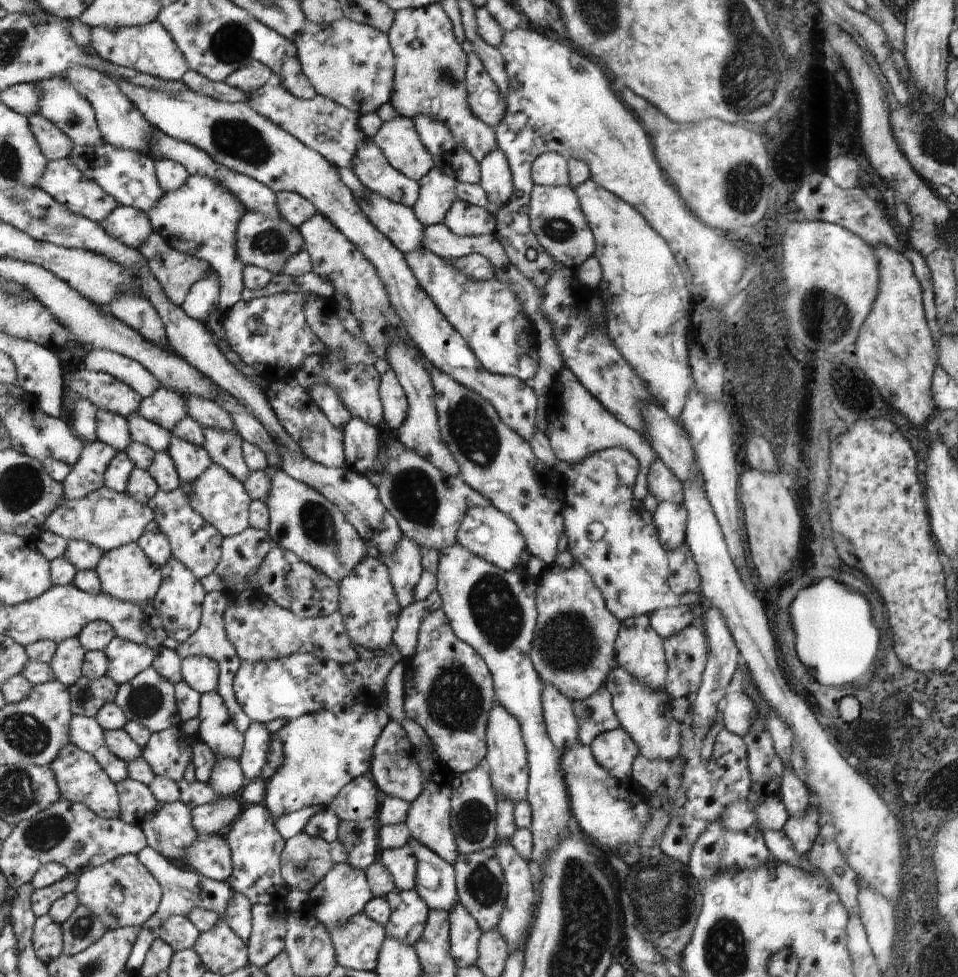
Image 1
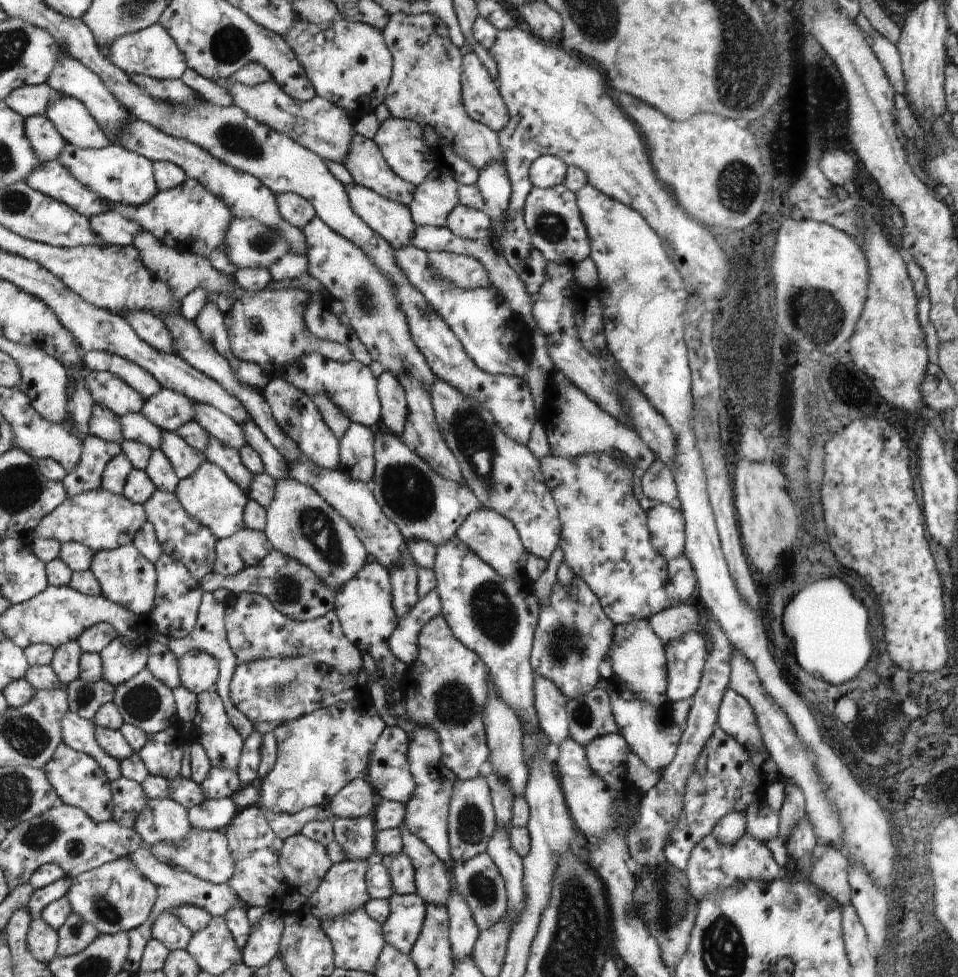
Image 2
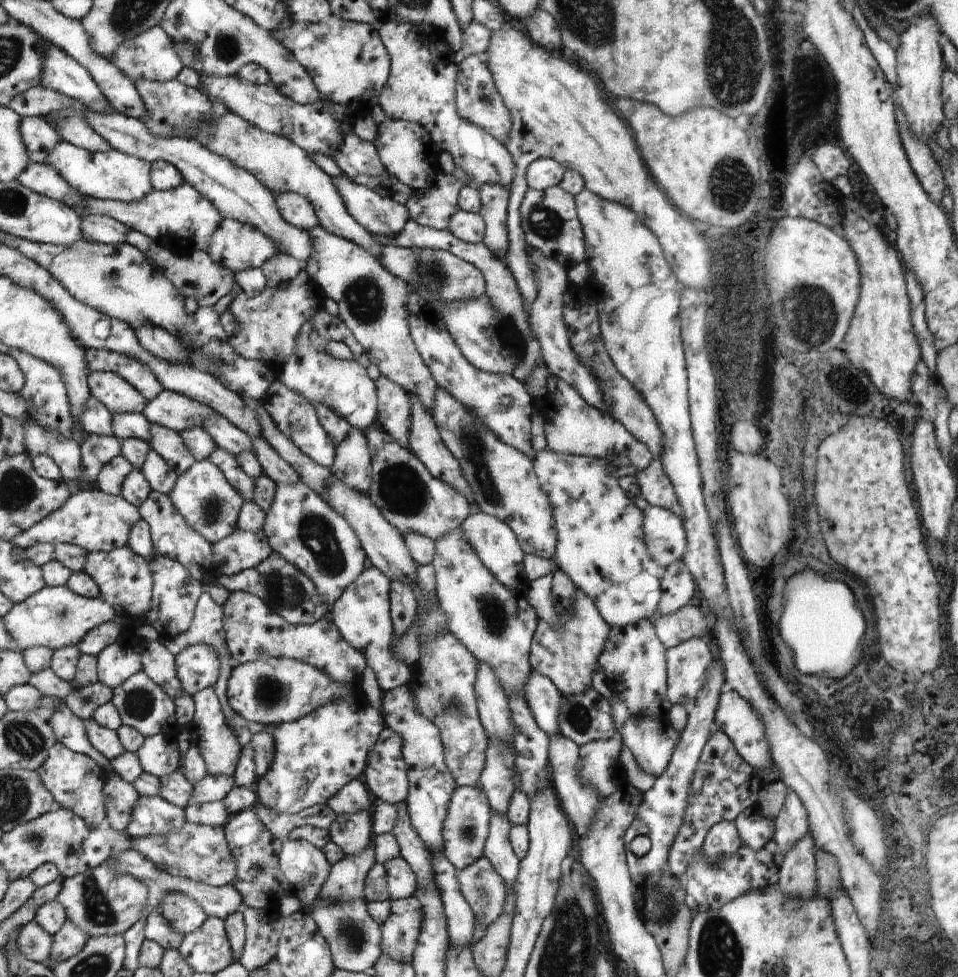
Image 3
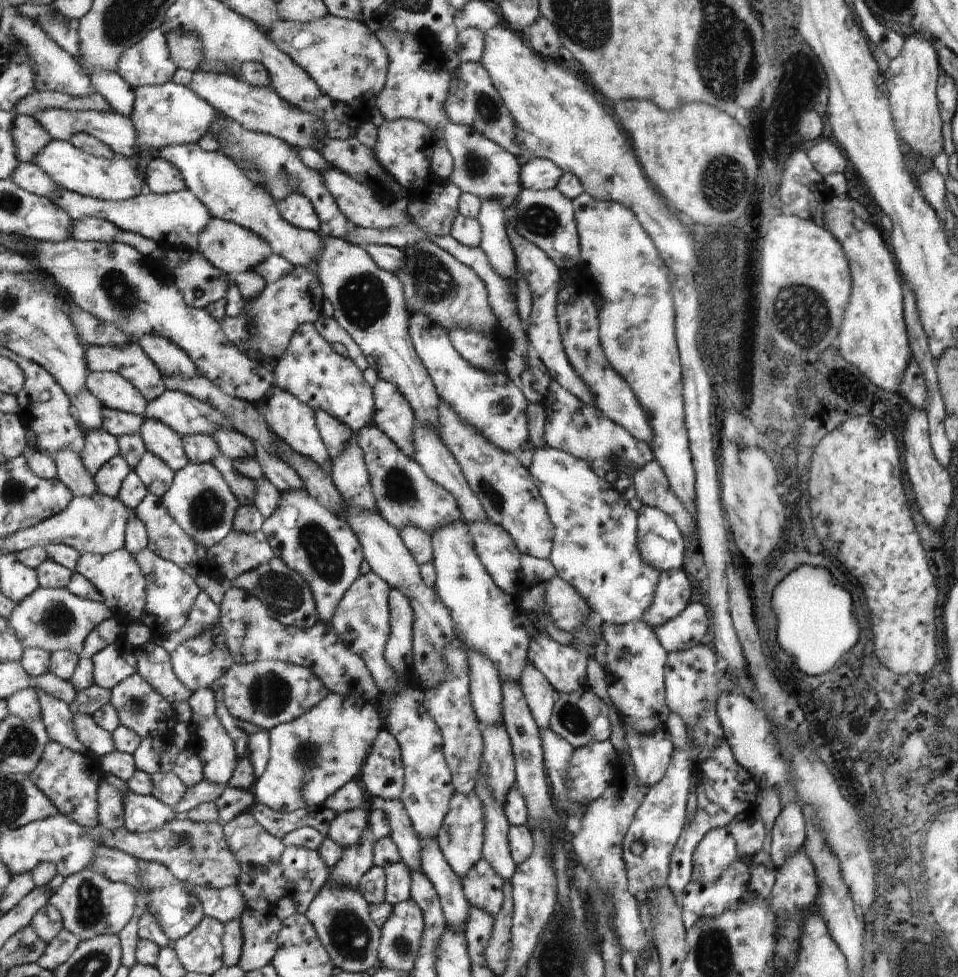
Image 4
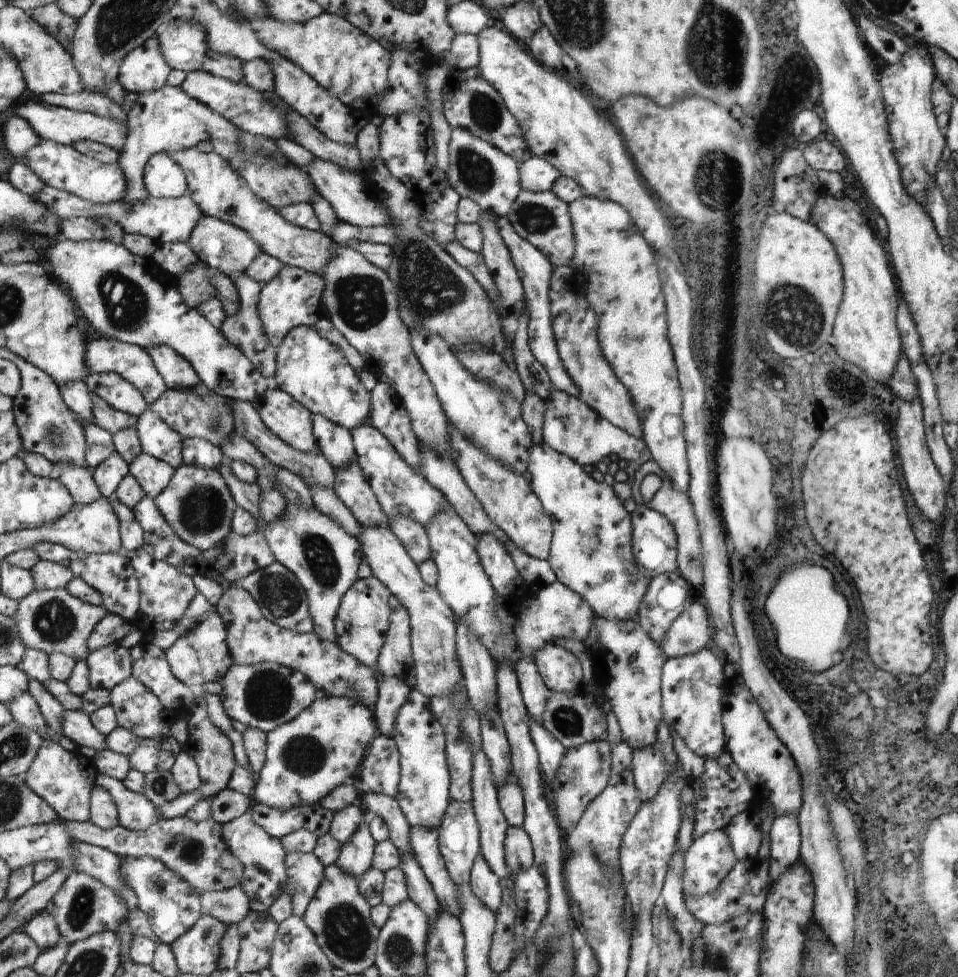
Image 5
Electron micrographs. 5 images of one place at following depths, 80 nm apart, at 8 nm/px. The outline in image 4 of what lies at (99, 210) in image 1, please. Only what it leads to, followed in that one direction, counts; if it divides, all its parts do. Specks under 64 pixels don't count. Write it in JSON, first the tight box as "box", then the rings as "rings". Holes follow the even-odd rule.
{"box":[11,163,60,198],"rings":[[[21,163],[11,180],[14,180],[22,190],[37,196],[50,198],[50,194],[60,190],[60,186],[54,180],[50,180],[48,172],[44,172],[40,166],[33,163]]]}

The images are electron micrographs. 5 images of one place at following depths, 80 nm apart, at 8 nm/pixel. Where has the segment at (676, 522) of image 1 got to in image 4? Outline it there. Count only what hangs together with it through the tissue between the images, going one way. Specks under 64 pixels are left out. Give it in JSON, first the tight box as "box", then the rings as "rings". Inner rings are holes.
{"box":[638,505,685,570],"rings":[[[643,505],[638,512],[638,550],[652,568],[675,570],[685,565],[685,537],[666,512]]]}

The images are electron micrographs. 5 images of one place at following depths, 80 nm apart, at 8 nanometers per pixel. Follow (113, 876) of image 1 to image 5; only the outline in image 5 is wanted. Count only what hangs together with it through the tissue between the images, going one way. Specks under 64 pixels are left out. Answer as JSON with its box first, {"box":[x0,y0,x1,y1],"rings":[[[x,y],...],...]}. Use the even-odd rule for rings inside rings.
{"box":[45,871,129,943],"rings":[[[77,871],[69,874],[56,895],[47,903],[45,910],[52,912],[52,918],[58,926],[60,935],[70,943],[89,939],[90,936],[102,932],[116,933],[120,925],[125,922],[129,911],[124,899],[112,888],[108,888],[100,880],[88,874]]]}

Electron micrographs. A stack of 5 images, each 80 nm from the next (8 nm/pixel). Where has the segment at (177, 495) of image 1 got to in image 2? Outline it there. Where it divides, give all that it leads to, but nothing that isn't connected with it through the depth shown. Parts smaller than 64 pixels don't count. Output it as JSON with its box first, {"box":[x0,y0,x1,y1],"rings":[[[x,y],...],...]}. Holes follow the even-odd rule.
{"box":[143,489,217,581],"rings":[[[156,489],[143,507],[146,520],[153,524],[157,539],[164,546],[164,554],[173,557],[175,561],[182,561],[198,581],[208,572],[212,572],[216,560],[217,538],[212,534],[212,530],[202,526],[185,511],[176,494]]]}

